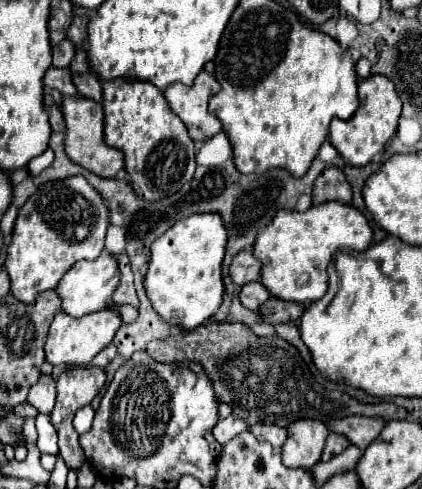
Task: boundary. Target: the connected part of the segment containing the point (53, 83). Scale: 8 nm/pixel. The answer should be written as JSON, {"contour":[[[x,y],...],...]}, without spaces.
{"contour":[[[51,67],[47,69],[45,77],[43,77],[43,83],[51,89],[57,89],[61,95],[71,95],[75,97],[77,95],[77,89],[71,81],[71,73],[69,69],[57,69],[57,67]]]}

